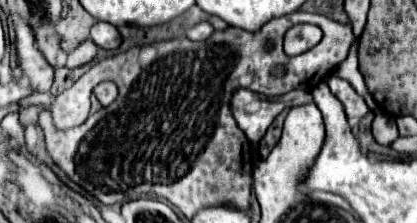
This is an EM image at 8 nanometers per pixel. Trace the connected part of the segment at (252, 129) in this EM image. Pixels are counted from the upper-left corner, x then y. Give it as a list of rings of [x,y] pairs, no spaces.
[[[242,88],[232,96],[232,112],[234,112],[238,126],[248,136],[248,140],[258,142],[266,134],[274,118],[284,108],[288,108],[290,102],[292,106],[302,106],[302,104],[308,104],[310,100],[312,100],[312,94],[302,88],[292,90],[278,98],[268,98],[268,96],[254,94],[252,90]]]

